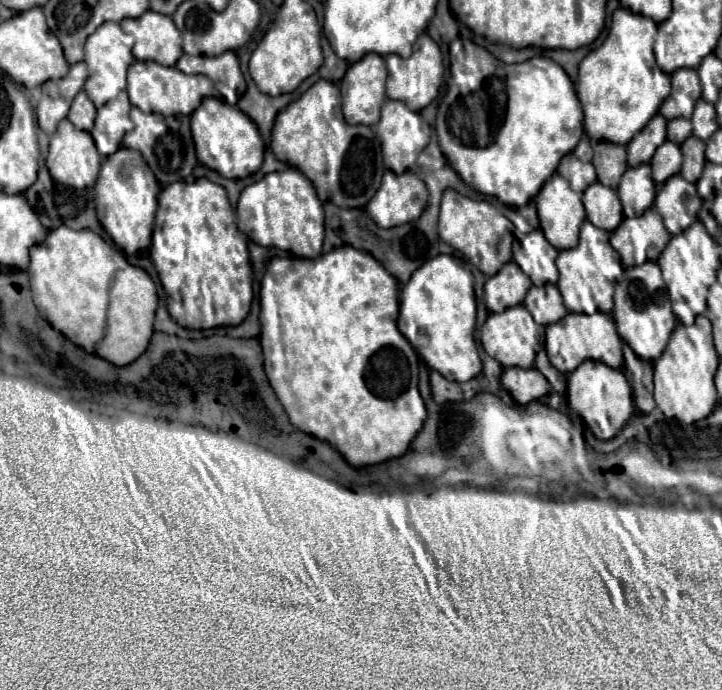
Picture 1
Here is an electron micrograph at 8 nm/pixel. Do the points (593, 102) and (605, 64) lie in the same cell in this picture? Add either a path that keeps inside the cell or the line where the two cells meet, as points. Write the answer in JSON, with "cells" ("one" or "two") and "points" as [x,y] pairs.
{"cells":"one","points":[[598,82]]}

